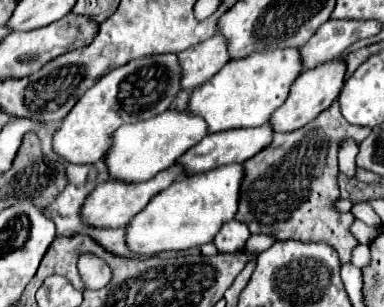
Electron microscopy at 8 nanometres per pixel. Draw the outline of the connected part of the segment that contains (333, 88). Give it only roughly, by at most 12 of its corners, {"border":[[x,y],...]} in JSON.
{"border":[[346,58],[318,64],[294,82],[270,118],[274,132],[292,132],[338,98]]}

